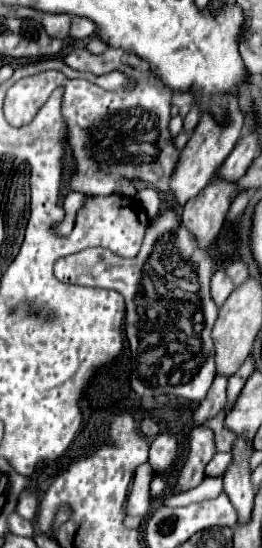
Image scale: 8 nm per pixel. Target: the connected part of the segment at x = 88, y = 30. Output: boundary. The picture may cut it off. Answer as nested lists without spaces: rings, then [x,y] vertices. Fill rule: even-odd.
[[[72,17],[72,25],[70,25],[72,39],[86,39],[86,37],[92,37],[94,33],[96,33],[96,25],[90,19]]]

